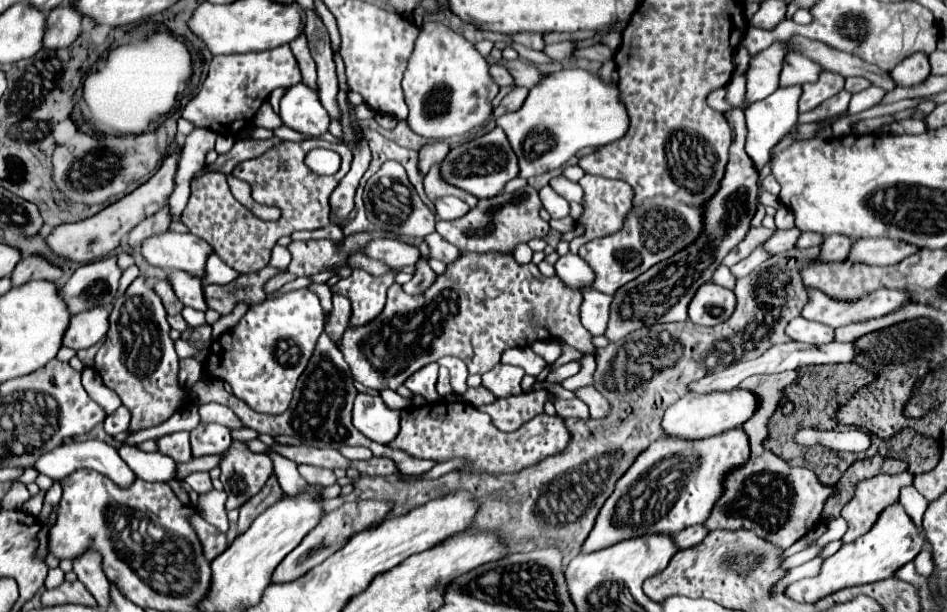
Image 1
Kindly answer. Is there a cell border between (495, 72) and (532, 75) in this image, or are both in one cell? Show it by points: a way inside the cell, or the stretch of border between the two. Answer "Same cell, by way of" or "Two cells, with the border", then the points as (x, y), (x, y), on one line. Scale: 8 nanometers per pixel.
Two cells, with the border (490, 66), (500, 65), (506, 67), (507, 71), (509, 71), (509, 73), (513, 76), (514, 85)

